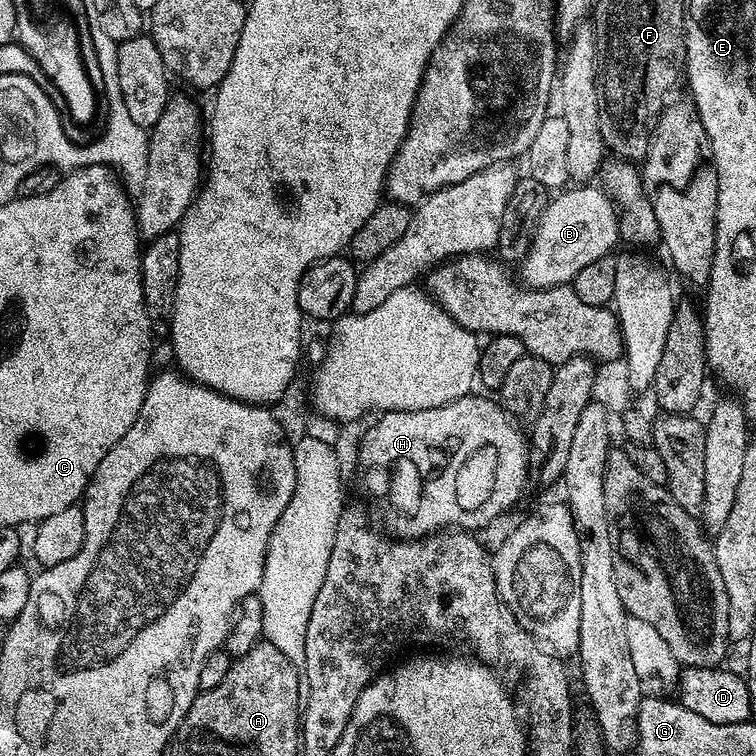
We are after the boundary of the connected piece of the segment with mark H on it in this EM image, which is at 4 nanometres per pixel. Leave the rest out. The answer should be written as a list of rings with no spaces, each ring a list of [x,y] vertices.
[[[469,394],[450,402],[446,406],[438,406],[430,410],[414,410],[413,412],[385,412],[379,417],[380,420],[360,440],[360,468],[364,471],[364,484],[377,496],[384,500],[392,492],[396,499],[396,521],[392,524],[391,535],[401,540],[418,540],[422,536],[430,536],[433,532],[445,530],[477,530],[484,528],[491,520],[496,520],[520,495],[524,492],[524,483],[530,480],[528,467],[529,441],[520,433],[521,425],[501,406],[495,399],[487,400],[484,396]]]

